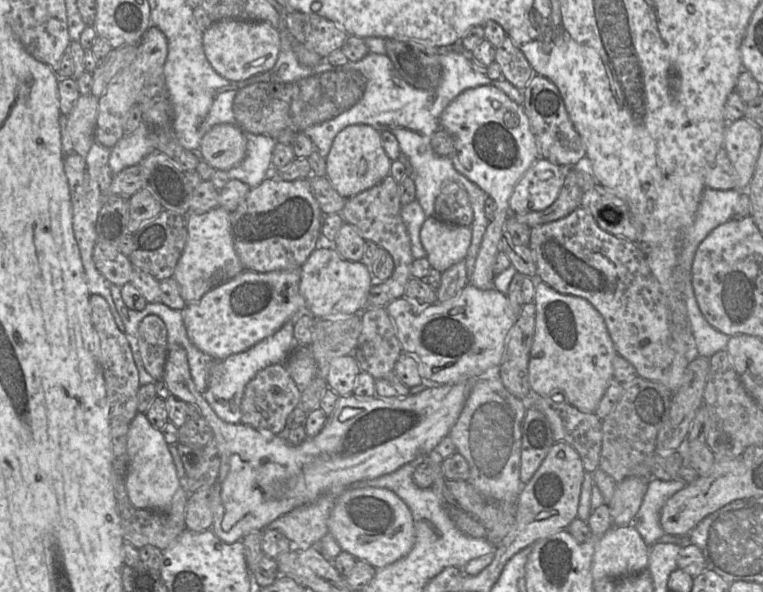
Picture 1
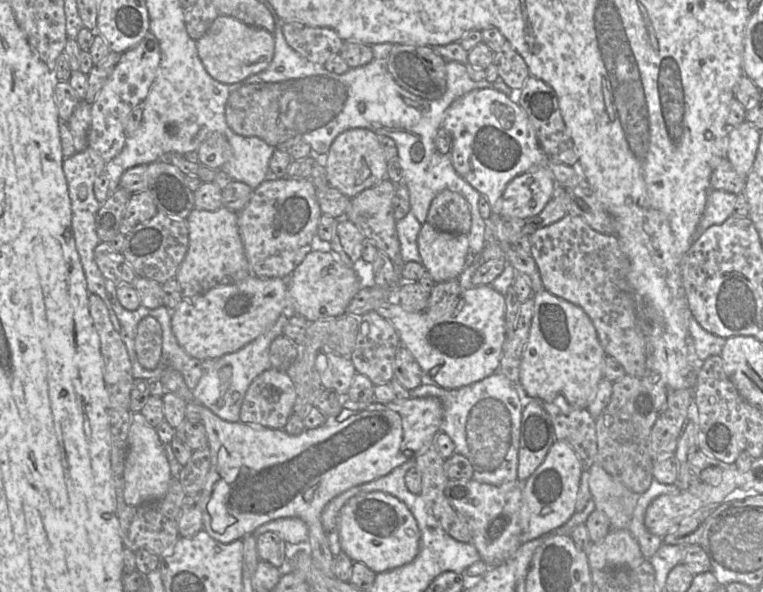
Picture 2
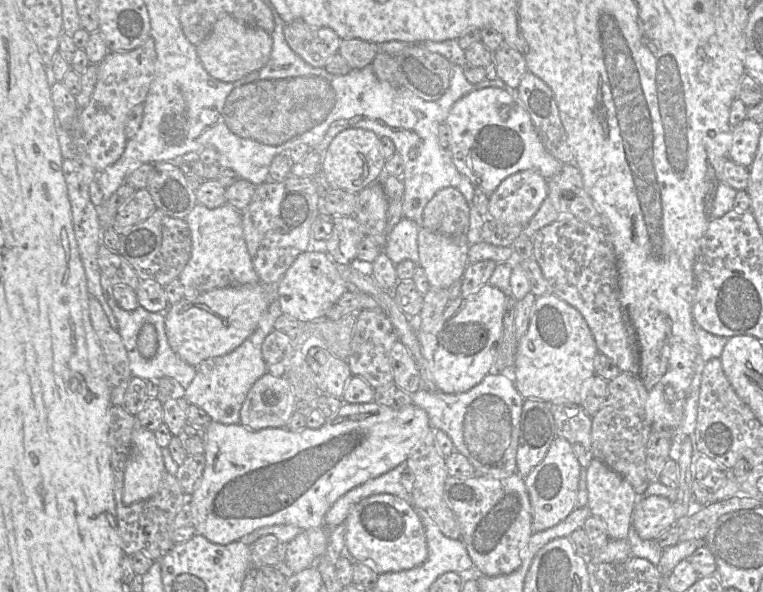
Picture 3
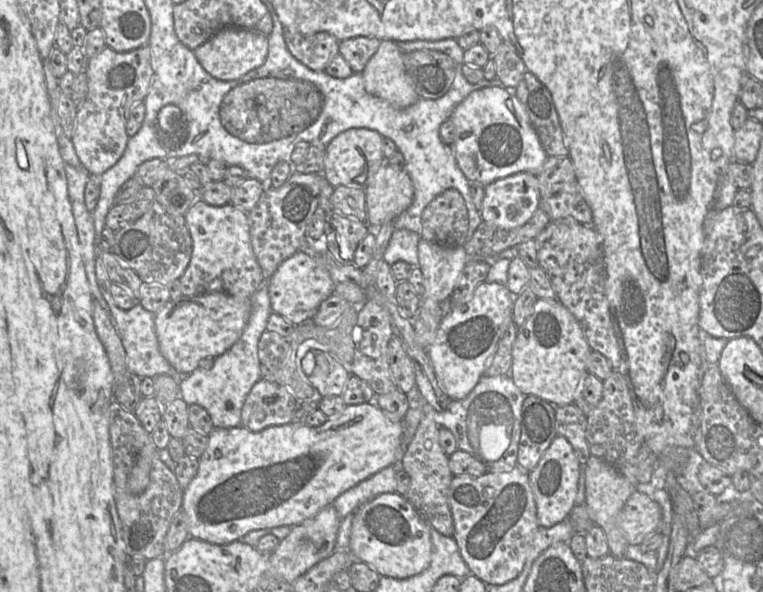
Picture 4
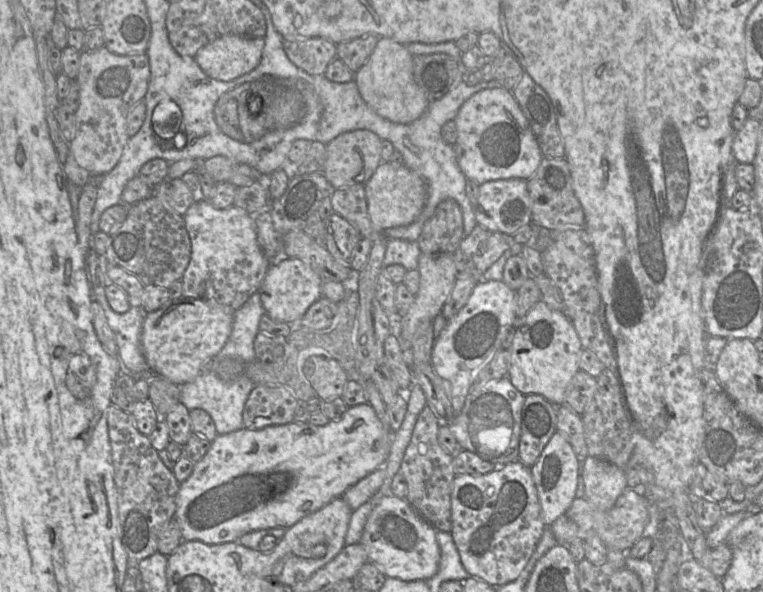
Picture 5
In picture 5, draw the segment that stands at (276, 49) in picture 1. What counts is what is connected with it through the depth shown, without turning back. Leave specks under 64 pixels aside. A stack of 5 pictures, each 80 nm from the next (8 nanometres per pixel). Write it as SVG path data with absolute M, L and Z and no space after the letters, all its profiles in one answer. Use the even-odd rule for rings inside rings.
M223 35L199 49L194 59L209 77L231 81L259 64L264 44L264 37Z

